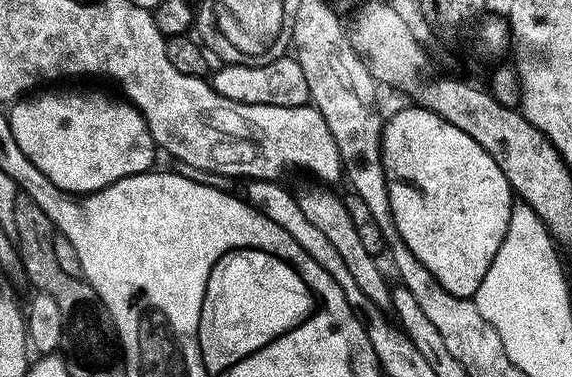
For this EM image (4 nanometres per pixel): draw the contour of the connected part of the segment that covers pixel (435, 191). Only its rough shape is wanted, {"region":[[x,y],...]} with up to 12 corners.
{"region":[[425,109],[384,122],[397,230],[476,298],[515,204],[471,135]]}

